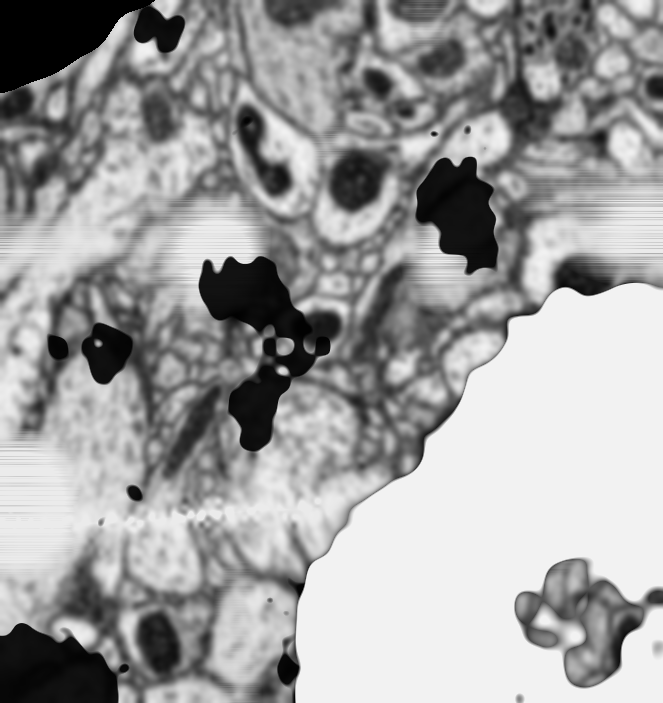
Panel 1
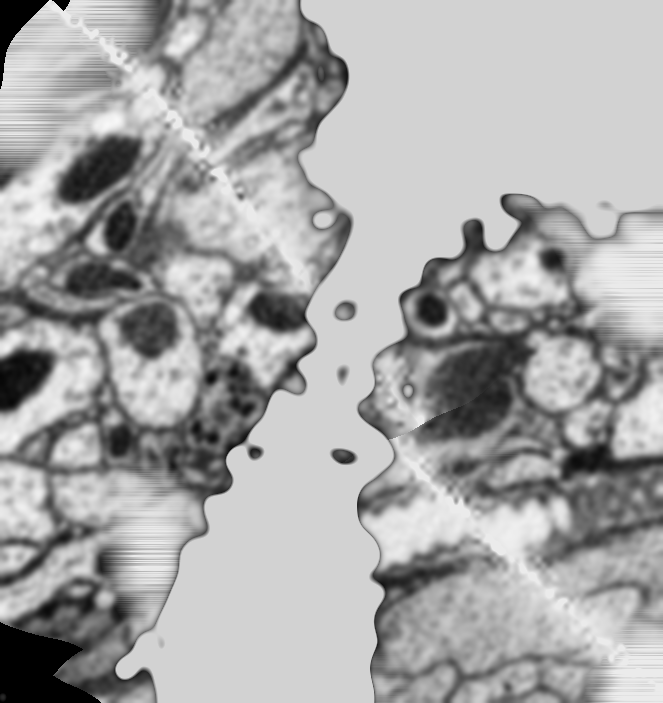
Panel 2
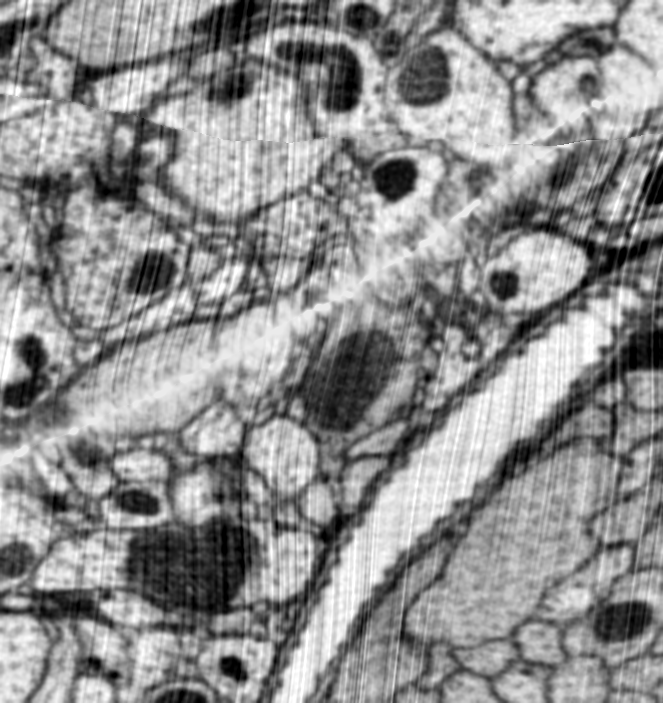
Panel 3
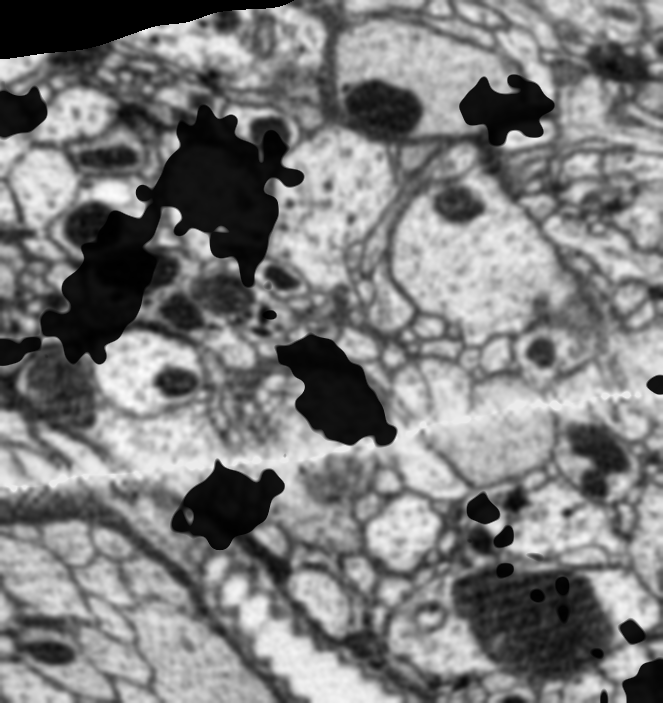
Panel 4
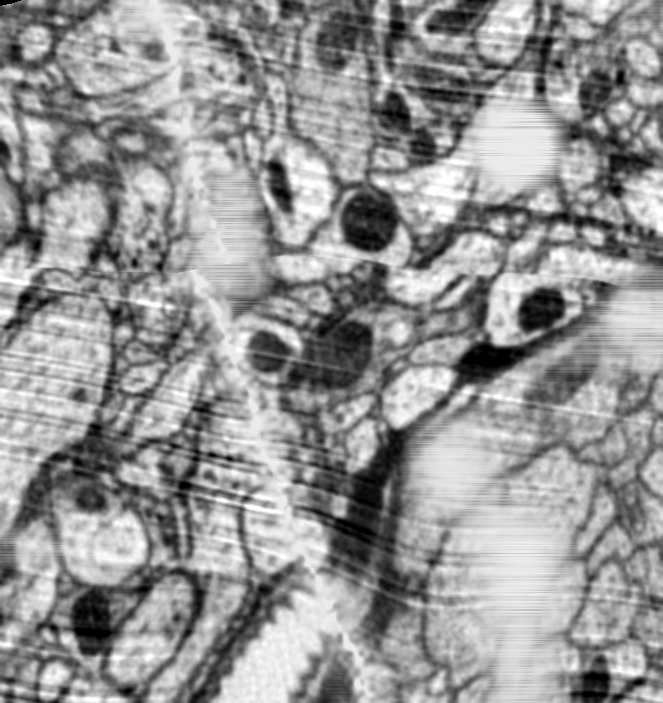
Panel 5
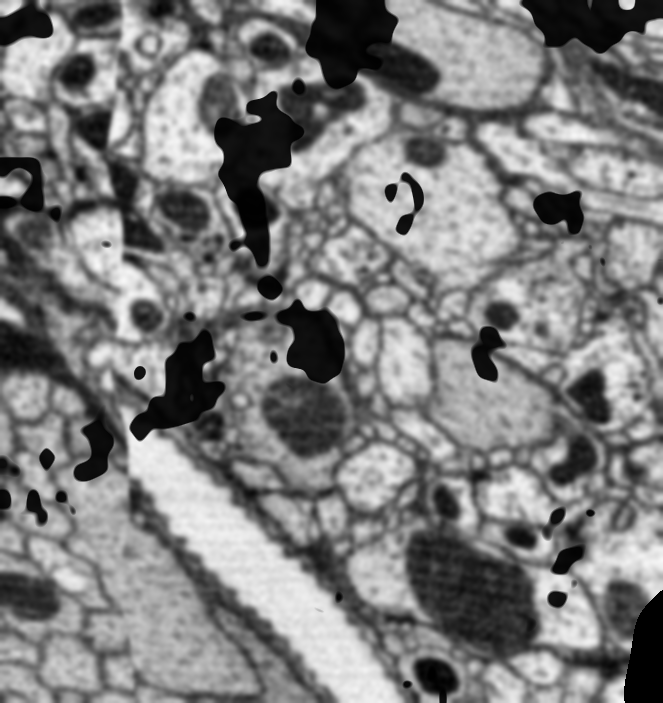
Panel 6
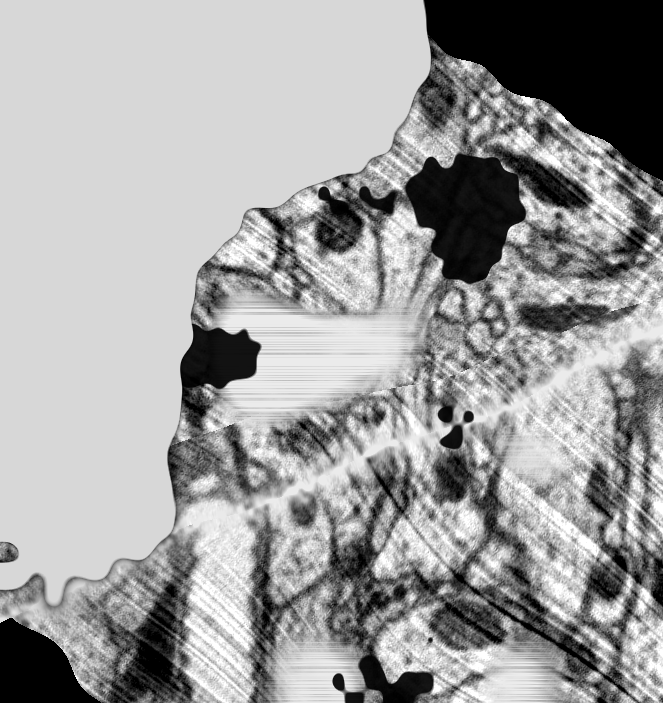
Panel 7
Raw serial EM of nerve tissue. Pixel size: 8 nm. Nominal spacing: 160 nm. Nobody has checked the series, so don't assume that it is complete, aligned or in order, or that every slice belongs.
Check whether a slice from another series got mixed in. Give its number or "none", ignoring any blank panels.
none

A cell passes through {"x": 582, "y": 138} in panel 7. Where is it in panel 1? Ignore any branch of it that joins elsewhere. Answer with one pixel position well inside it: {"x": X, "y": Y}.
{"x": 164, "y": 5}

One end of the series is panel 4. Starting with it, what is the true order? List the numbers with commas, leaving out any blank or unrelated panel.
4, 6, 3, 2, 7, 5, 1

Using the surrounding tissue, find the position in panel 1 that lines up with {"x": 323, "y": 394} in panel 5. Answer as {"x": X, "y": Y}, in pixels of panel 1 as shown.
{"x": 375, "y": 358}

